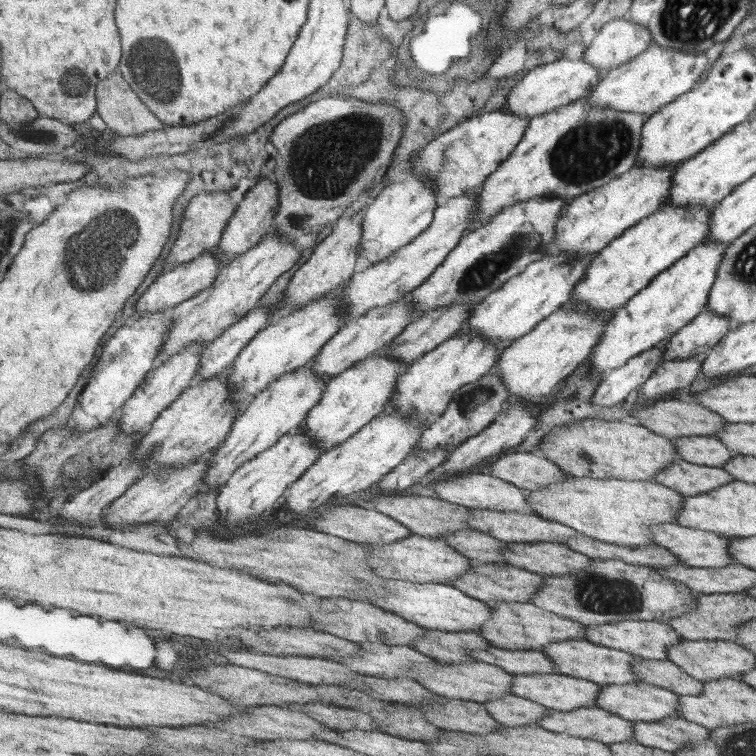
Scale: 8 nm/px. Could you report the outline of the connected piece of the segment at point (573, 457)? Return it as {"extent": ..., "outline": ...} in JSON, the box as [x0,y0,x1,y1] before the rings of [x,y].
{"extent":[539,417,678,481],"outline":[[[601,417],[555,428],[539,445],[539,454],[555,461],[573,477],[627,481],[653,481],[668,464],[678,460],[673,439],[659,436],[645,426],[608,422]]]}

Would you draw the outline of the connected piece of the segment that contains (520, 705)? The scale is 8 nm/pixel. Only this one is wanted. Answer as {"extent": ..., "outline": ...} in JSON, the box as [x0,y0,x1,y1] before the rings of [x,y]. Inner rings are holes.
{"extent":[483,695,550,726],"outline":[[[513,695],[483,702],[483,704],[499,722],[506,726],[535,725],[550,712],[550,708],[534,700]]]}

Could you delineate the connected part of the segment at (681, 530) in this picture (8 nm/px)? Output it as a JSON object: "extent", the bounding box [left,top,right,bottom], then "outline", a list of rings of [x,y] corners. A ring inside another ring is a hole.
{"extent":[650,522,734,568],"outline":[[[668,522],[650,526],[654,544],[669,550],[691,567],[723,568],[734,561],[727,554],[730,538],[703,529]]]}

